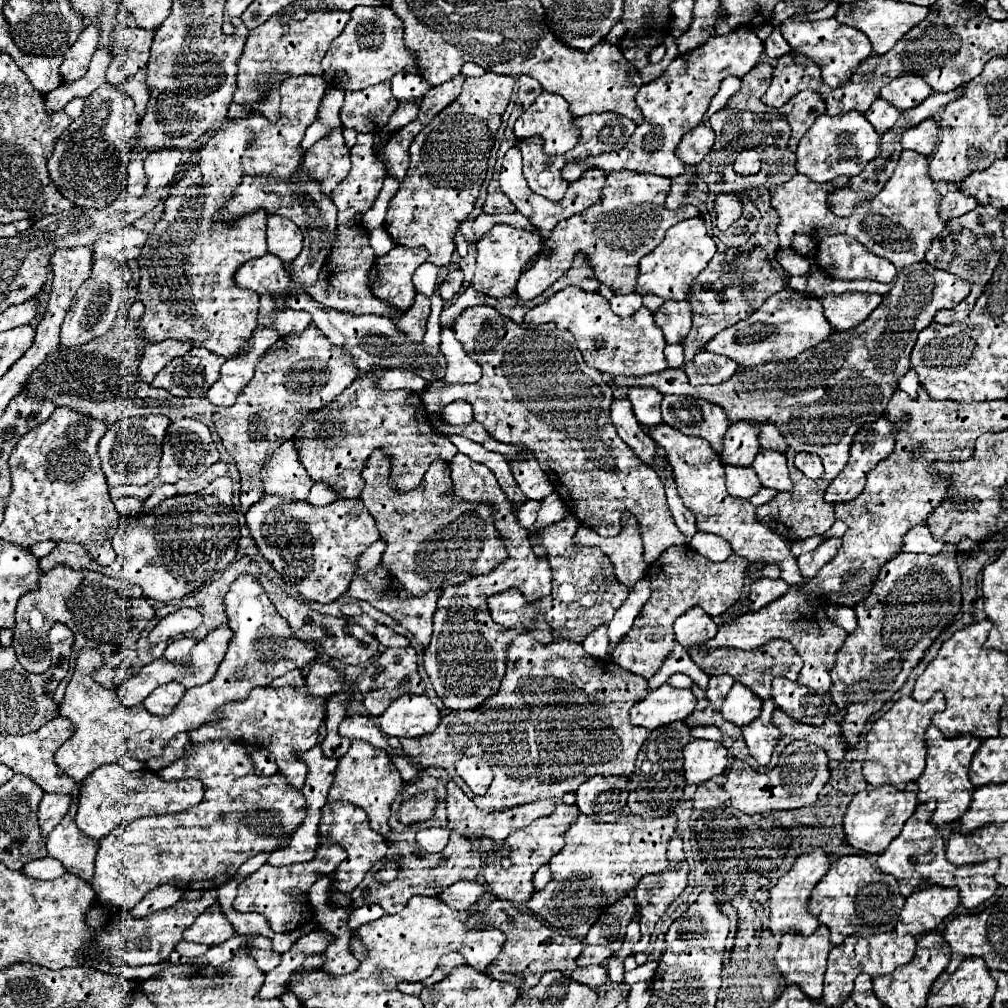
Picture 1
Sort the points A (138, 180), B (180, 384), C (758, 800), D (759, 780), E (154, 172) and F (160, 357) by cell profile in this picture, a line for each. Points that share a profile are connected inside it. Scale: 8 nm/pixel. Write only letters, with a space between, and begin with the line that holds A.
A
B
C D
E
F

